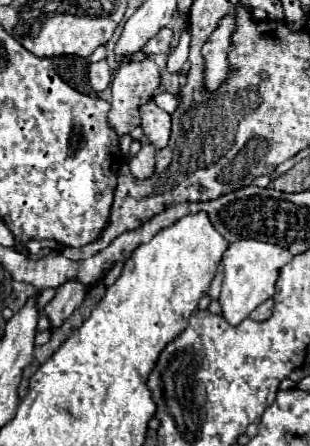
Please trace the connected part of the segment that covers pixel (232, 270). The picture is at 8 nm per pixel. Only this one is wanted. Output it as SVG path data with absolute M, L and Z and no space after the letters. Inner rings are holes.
M244 239L232 243L224 257L224 281L222 281L222 293L220 293L220 305L222 305L222 315L230 325L238 325L242 319L246 319L260 303L264 303L268 297L274 295L274 283L278 279L280 269L292 261L290 251L272 245L272 243L262 243L254 239Z

